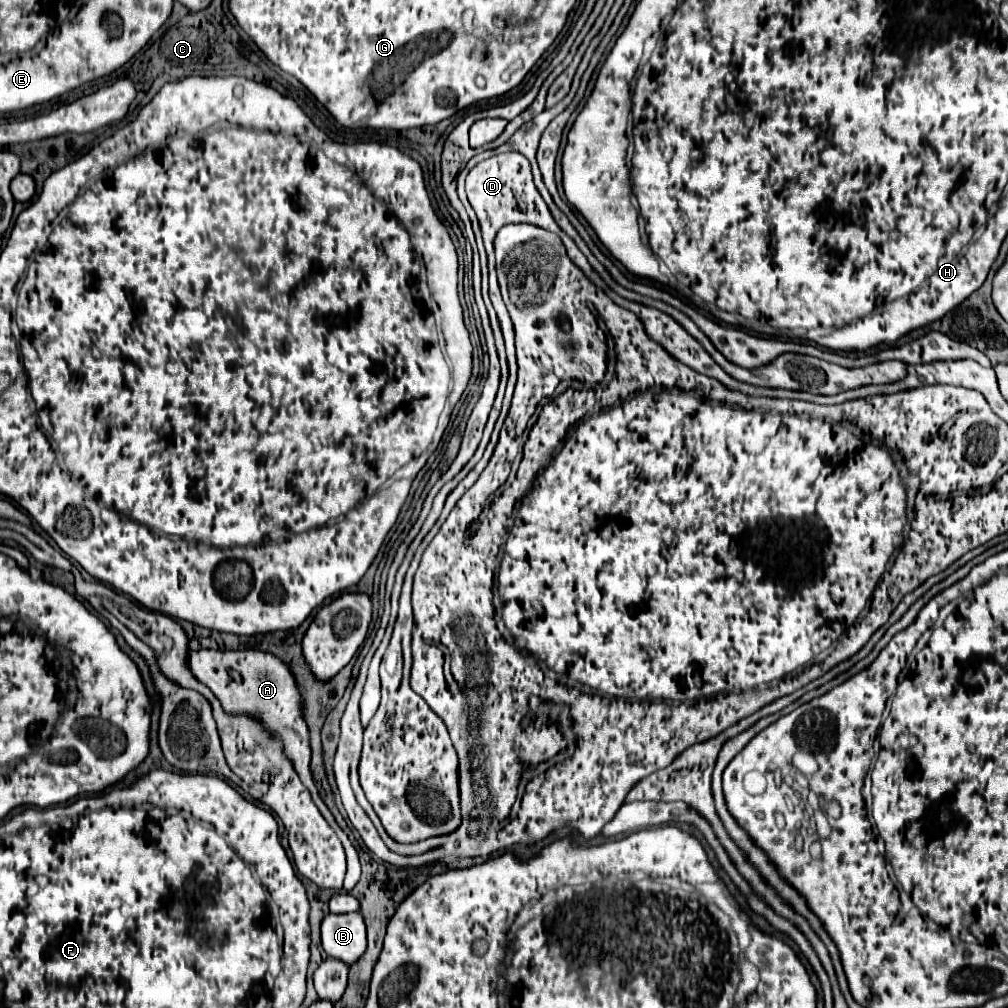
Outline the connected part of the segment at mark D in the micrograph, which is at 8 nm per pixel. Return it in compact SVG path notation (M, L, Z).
M502 153L502 155L494 155L486 161L480 161L466 177L466 195L468 201L472 205L472 209L476 211L476 217L480 221L482 227L482 237L484 237L484 247L488 253L488 267L494 265L494 237L498 233L498 229L502 225L508 223L532 223L538 225L546 231L552 231L556 235L562 237L566 249L568 249L568 257L574 261L574 265L578 265L596 285L600 285L606 293L612 293L612 289L600 279L600 275L590 267L588 259L582 255L582 251L576 247L576 243L558 227L558 223L554 221L548 205L544 203L542 195L538 193L534 181L532 181L532 169L530 169L530 161L526 157L522 157L522 153Z

